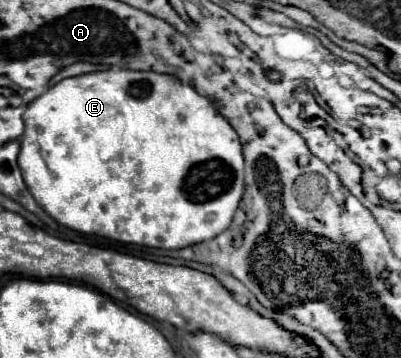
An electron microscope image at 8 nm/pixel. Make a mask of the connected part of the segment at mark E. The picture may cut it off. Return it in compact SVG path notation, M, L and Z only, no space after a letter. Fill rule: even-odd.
M97 71L87 73L79 77L69 77L59 81L57 85L49 87L41 97L31 101L25 111L25 133L21 137L21 151L19 151L19 167L25 179L27 189L31 191L33 199L63 227L69 227L79 233L87 235L99 235L121 243L135 243L145 247L159 247L159 249L183 249L193 243L209 241L223 233L243 195L243 155L241 155L241 143L235 133L235 129L213 109L211 101L207 97L201 97L193 87L181 85L181 81L173 81L169 75L149 73L149 71Z

